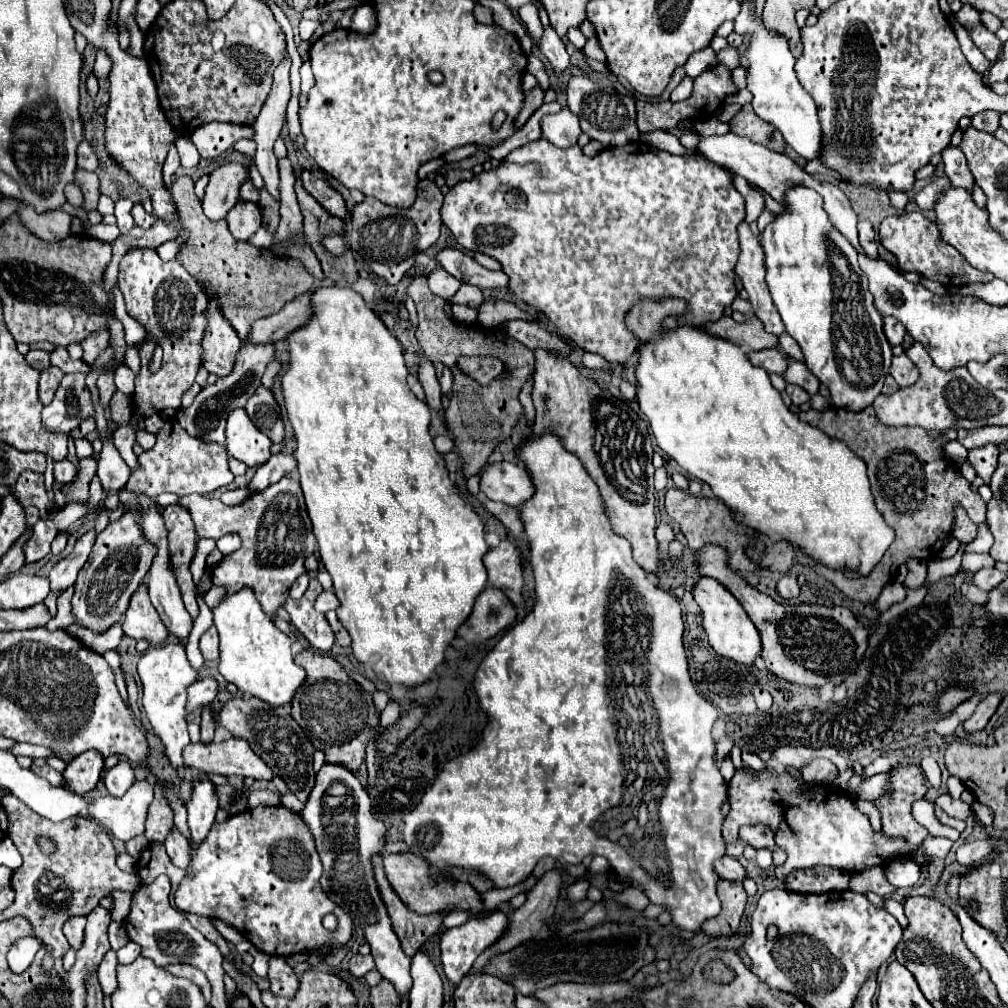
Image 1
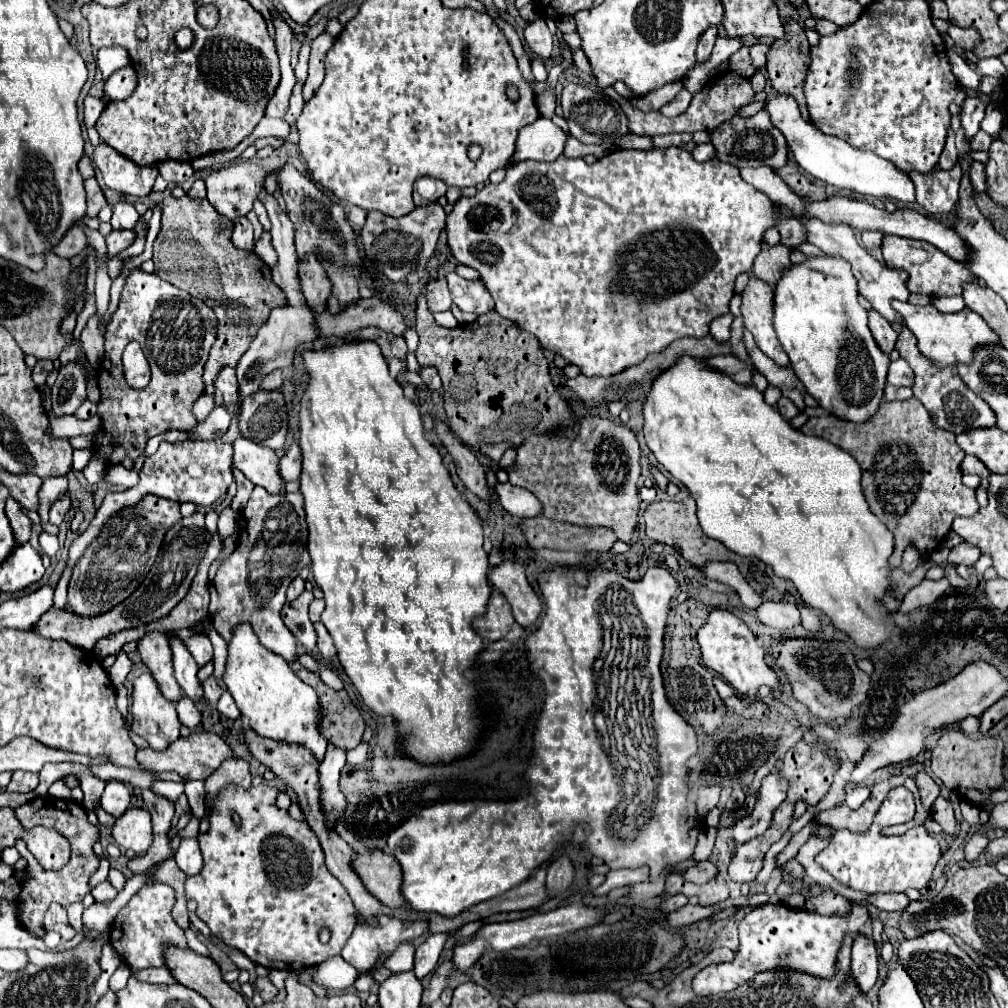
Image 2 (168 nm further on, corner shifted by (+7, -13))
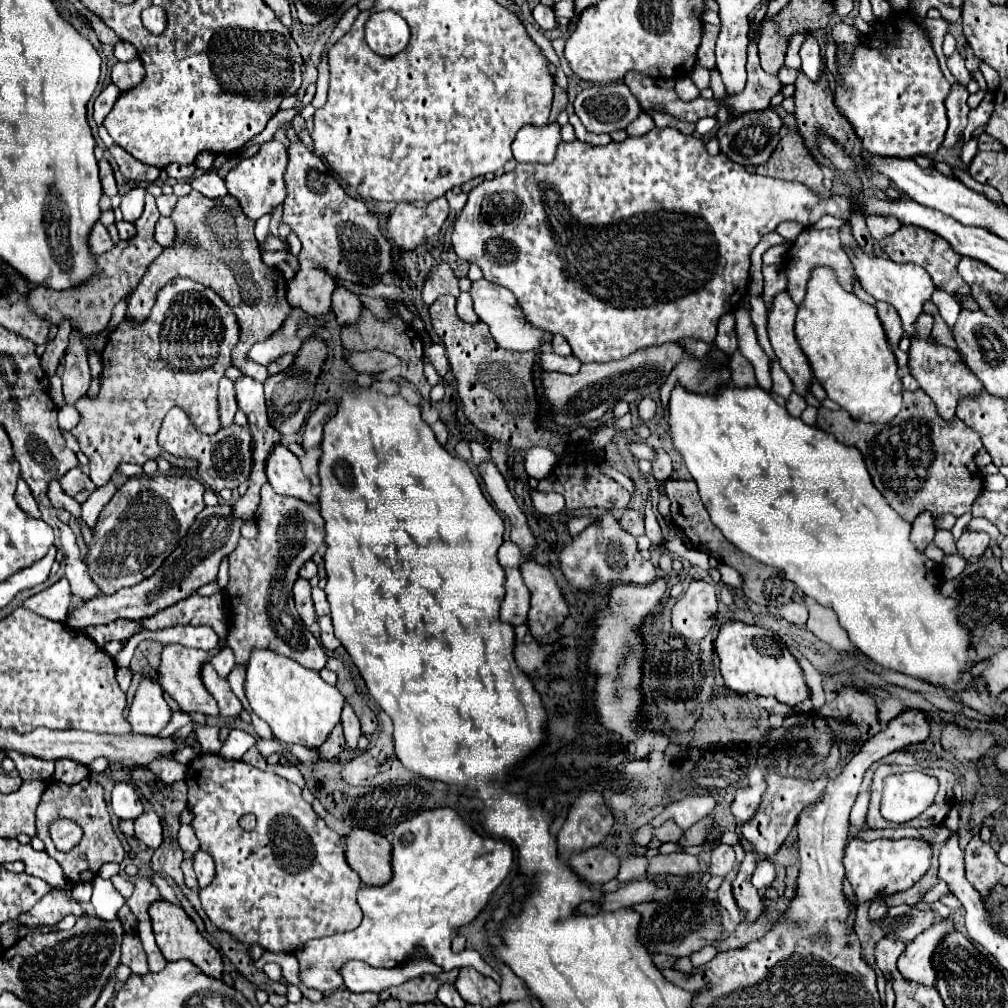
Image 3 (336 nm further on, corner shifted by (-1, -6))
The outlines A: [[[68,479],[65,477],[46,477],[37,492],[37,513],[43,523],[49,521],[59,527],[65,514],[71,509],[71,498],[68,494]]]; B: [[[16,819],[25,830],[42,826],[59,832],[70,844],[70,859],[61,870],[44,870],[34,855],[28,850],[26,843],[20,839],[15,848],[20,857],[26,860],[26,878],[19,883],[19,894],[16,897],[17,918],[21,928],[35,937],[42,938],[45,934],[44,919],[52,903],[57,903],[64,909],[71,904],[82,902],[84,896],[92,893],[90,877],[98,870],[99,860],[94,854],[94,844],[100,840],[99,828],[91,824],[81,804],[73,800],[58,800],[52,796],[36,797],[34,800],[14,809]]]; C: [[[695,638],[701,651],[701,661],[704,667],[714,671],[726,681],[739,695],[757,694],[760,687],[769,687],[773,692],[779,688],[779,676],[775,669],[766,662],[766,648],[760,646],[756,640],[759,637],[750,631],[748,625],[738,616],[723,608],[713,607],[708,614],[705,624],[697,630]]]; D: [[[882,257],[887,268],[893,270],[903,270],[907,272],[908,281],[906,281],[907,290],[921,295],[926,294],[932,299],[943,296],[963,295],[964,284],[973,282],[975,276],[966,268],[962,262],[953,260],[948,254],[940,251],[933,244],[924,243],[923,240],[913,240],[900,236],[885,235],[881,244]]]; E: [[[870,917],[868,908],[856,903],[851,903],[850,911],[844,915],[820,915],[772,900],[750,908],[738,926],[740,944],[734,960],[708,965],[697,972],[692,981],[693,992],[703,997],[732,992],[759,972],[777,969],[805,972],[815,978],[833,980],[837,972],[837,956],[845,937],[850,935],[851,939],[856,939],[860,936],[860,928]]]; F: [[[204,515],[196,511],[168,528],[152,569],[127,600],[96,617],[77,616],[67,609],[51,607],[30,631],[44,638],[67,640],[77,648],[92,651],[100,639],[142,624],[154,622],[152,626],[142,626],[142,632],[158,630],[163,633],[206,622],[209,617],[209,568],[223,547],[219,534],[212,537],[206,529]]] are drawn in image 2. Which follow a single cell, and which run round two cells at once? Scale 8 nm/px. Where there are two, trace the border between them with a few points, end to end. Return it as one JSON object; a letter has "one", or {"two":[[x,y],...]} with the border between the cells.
{"A":{"two":[[67,492],[61,494],[50,505],[48,510],[49,520]]},"B":"one","C":"one","D":"one","E":"one","F":{"two":[[211,536],[186,594],[166,615],[154,622]]}}

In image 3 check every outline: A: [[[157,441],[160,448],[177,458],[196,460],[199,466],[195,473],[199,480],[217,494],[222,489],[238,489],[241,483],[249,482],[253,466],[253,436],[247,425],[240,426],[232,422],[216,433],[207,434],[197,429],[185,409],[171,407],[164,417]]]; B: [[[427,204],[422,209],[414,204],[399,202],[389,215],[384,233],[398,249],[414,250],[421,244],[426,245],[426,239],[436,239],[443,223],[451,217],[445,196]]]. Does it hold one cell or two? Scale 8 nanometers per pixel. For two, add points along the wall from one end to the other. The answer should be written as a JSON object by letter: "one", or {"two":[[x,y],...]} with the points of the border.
{"A":"one","B":"one"}

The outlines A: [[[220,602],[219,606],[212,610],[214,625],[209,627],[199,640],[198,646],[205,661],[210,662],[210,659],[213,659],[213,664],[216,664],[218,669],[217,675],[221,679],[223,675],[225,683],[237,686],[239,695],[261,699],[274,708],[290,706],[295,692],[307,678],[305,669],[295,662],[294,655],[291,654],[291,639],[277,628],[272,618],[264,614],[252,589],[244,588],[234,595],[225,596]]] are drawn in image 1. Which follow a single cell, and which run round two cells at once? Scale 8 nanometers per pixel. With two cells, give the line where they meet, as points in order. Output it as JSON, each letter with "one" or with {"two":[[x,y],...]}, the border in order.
{"A":{"two":[[214,623],[219,638],[219,658],[216,664]]}}

